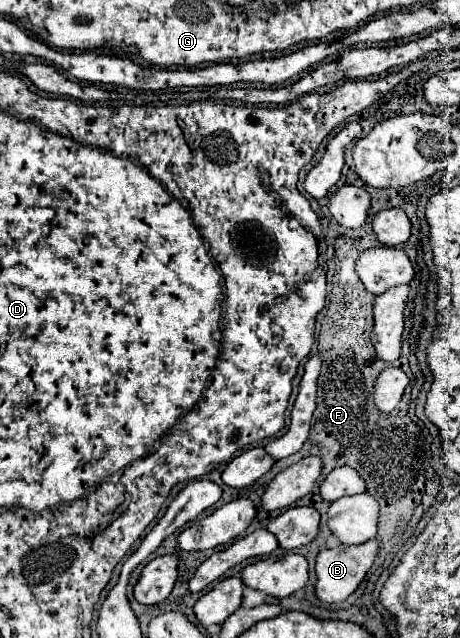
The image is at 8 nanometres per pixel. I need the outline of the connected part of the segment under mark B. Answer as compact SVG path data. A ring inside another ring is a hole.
M371 539L363 545L339 545L335 549L321 551L317 555L317 565L315 565L315 573L317 573L315 593L317 593L317 597L327 603L345 601L359 587L359 583L365 579L377 553L379 553L379 539Z

